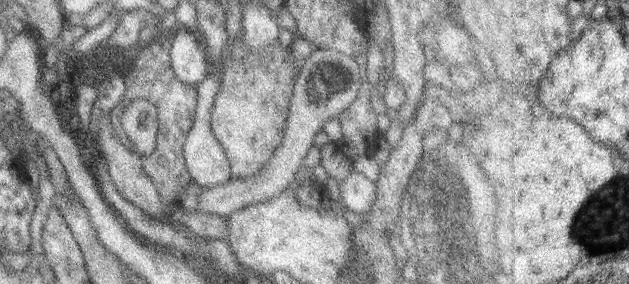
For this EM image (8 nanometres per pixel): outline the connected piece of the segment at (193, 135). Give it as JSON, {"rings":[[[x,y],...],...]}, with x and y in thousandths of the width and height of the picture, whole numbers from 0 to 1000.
{"rings":[[[334,246],[329,268],[308,303],[308,317],[312,320],[312,373],[302,454],[297,461],[293,504],[289,507],[293,592],[300,630],[318,662],[332,662],[334,655],[355,648],[366,634],[359,542],[334,465],[334,387],[337,384],[342,317],[345,317],[342,310],[345,292],[347,275],[343,261],[339,257],[339,246]]]}

